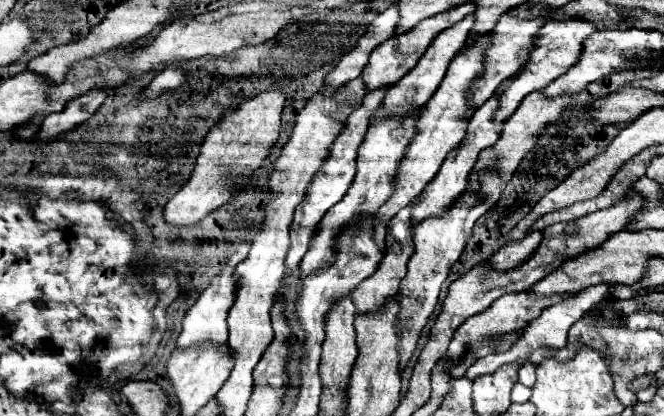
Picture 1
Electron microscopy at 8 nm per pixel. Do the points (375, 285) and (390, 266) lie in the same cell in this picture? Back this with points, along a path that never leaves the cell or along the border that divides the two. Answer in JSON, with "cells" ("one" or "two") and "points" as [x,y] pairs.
{"cells":"one","points":[[381,275]]}

